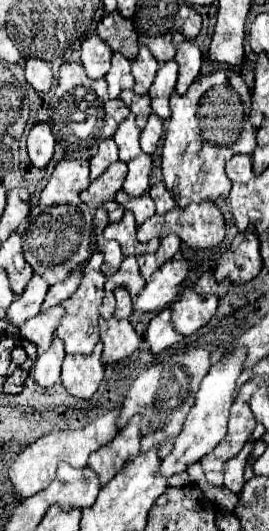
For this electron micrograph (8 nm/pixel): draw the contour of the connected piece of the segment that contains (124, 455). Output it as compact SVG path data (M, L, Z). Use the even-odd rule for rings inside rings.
M139 415L131 419L109 445L91 453L87 467L97 473L101 487L105 487L135 455L139 455Z

